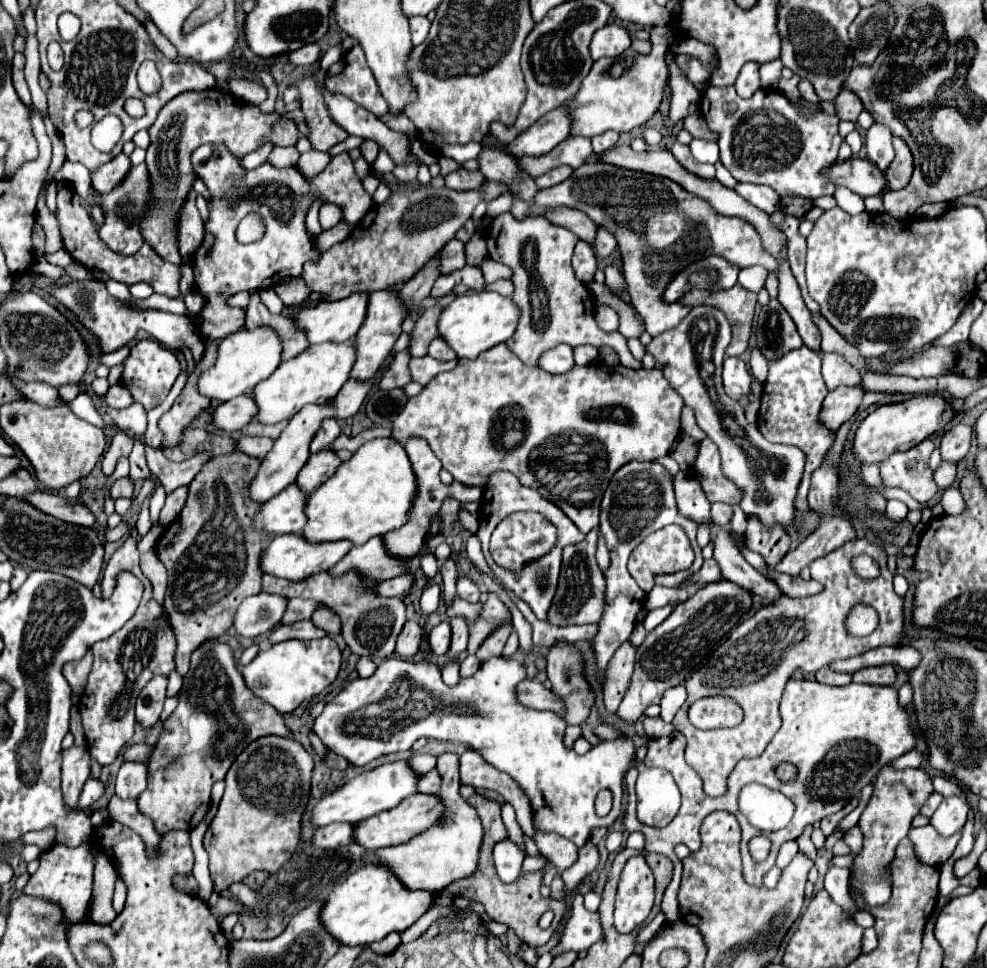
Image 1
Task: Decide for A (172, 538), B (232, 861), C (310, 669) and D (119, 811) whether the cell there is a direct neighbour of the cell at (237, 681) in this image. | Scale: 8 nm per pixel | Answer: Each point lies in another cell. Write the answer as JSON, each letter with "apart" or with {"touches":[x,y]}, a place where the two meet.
{"A":{"touches":[197,648]},"B":{"touches":[249,744]},"C":{"touches":[256,695]},"D":{"touches":[149,819]}}

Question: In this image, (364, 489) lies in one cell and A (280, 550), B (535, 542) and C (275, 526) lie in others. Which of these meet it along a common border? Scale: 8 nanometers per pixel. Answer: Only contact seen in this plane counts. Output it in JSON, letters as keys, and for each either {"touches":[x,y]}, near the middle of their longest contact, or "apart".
{"A":{"touches":[325,541]},"B":"apart","C":{"touches":[305,514]}}

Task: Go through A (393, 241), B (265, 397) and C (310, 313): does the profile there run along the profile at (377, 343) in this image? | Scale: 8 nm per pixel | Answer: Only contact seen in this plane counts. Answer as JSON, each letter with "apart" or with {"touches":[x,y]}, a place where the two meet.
{"A":{"touches":[378,289]},"B":{"touches":[354,359]},"C":{"touches":[364,319]}}

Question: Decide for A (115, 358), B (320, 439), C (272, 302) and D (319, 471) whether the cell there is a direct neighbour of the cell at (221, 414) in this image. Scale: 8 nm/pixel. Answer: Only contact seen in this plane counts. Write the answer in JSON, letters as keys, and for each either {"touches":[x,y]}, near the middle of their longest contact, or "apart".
{"A":"apart","B":"apart","C":"apart","D":"apart"}

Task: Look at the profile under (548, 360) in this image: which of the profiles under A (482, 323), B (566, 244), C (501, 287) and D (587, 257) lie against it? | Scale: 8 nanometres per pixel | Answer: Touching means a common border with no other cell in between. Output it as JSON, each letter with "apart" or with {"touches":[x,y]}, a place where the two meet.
{"A":"apart","B":{"touches":[552,347]},"C":"apart","D":"apart"}

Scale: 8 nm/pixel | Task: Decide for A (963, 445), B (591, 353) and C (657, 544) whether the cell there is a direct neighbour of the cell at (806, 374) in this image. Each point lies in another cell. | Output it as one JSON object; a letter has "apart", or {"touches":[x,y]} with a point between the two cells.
{"A":"apart","B":"apart","C":"apart"}

